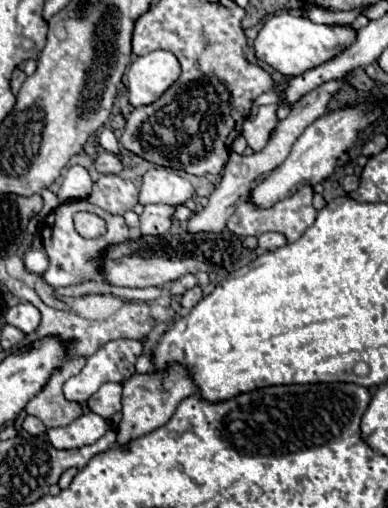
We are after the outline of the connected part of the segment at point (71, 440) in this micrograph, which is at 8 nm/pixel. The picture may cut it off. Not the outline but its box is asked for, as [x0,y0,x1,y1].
[47,412,110,450]

